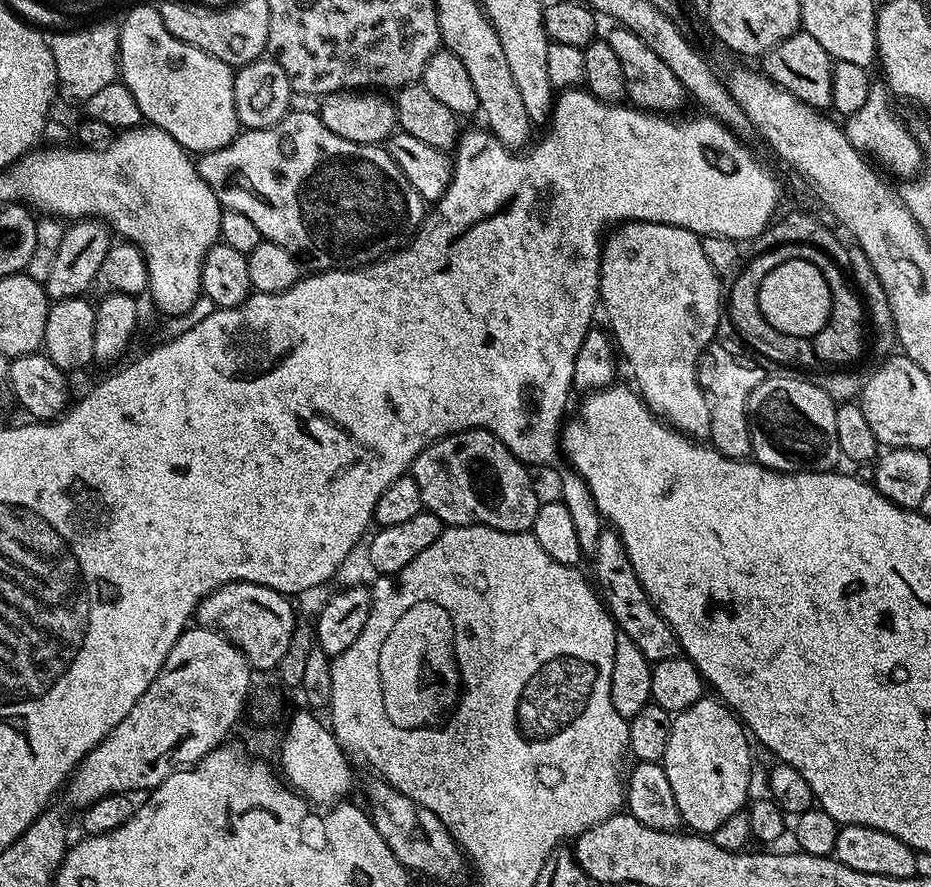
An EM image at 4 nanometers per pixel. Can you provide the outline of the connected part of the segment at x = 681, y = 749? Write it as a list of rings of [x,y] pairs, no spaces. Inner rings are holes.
[[[716,698],[699,700],[694,702],[694,706],[673,715],[670,742],[664,744],[666,754],[662,757],[662,763],[666,770],[666,778],[670,778],[670,790],[674,790],[674,802],[678,802],[680,819],[693,833],[716,834],[712,832],[718,831],[740,807],[743,809],[749,803],[752,752],[748,749],[748,740],[750,741],[749,733],[736,713]]]

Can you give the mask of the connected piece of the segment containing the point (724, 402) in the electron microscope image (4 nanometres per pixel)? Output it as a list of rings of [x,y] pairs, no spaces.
[[[721,342],[708,344],[702,350],[696,363],[696,377],[702,390],[708,395],[710,406],[711,447],[717,448],[724,456],[735,460],[746,460],[752,456],[752,439],[748,429],[748,399],[756,387],[766,379],[766,371],[752,360],[739,360]]]

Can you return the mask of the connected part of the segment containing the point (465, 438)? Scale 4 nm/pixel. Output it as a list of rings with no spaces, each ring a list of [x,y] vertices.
[[[479,426],[469,427],[463,432],[453,432],[450,436],[427,444],[414,458],[410,475],[422,490],[425,509],[434,513],[444,526],[483,526],[502,530],[505,534],[524,534],[532,527],[535,514],[542,500],[536,497],[536,488],[528,477],[529,469],[497,438],[495,432],[485,432]]]

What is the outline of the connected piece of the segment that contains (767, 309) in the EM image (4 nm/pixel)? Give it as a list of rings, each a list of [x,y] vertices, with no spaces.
[[[808,261],[783,262],[763,278],[758,290],[758,305],[774,329],[784,334],[814,337],[830,318],[830,286],[822,278],[822,270]]]

